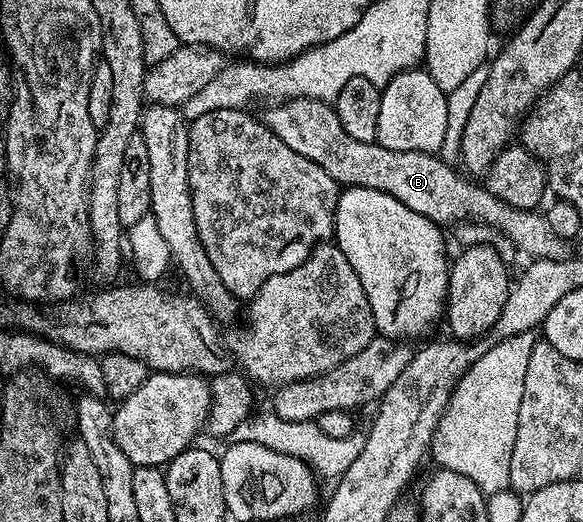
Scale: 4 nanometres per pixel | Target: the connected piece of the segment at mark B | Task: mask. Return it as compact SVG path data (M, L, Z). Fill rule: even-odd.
M287 99L273 104L271 111L261 112L260 118L288 149L296 149L300 157L316 161L328 177L332 177L343 188L363 187L380 189L388 197L396 197L400 205L408 205L416 213L428 217L434 223L461 224L463 221L481 223L495 232L507 235L524 254L534 259L567 258L567 240L556 237L548 229L545 214L537 210L516 209L500 197L486 190L481 182L457 175L455 168L446 163L437 154L429 151L393 151L381 143L356 141L340 125L333 106L319 99ZM466 178L466 179L465 179ZM474 182L474 183L473 183ZM498 230L498 231L497 231Z

